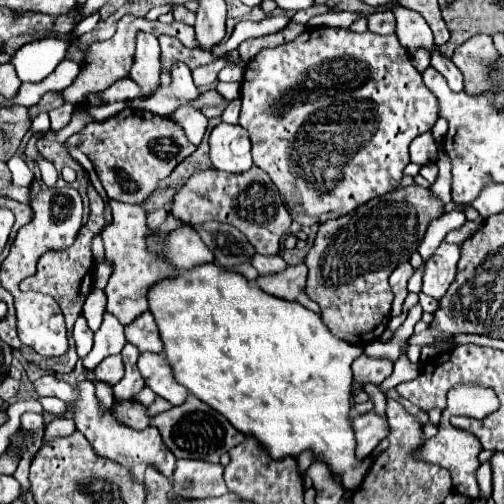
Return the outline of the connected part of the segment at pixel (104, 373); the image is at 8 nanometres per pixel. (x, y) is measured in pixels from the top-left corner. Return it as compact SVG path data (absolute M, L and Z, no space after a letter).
M110 355L110 357L106 357L92 373L96 375L96 379L110 381L110 383L118 383L120 377L124 375L122 357L120 357L120 355Z

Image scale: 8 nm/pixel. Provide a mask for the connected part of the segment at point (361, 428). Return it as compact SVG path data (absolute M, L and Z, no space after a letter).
M368 411L366 415L354 415L352 427L356 435L356 457L364 459L368 457L374 447L388 435L388 423L382 421L378 415Z

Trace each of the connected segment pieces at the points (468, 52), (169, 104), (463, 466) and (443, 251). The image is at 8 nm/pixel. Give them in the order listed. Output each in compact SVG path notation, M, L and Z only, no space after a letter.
M478 33L472 39L464 41L452 55L452 61L464 73L464 89L472 95L482 93L486 89L486 69L492 61L496 61L498 51L490 35Z
M176 65L172 69L172 85L160 87L150 99L130 99L128 107L132 109L148 109L156 115L168 115L190 99L196 99L200 93L192 81L192 71L186 65Z
M442 419L440 421L440 427L438 427L438 433L432 439L428 439L422 449L418 447L412 453L412 457L414 459L420 459L420 455L422 455L424 461L434 463L434 465L440 465L440 467L446 467L450 471L450 475L452 475L452 483L454 483L456 493L466 495L470 499L476 499L480 491L478 491L478 483L476 483L474 473L476 473L476 469L480 465L478 463L478 453L480 451L482 451L480 441L470 431L458 431L458 427L452 427L450 421L444 421Z
M442 241L434 255L424 263L422 291L434 299L440 299L456 275L456 263L460 259L460 247Z

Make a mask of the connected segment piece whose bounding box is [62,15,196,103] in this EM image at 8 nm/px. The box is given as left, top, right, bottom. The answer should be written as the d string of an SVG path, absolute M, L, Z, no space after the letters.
M124 15L118 25L116 25L116 33L112 39L108 41L102 41L102 43L94 43L86 49L86 59L84 59L84 69L78 73L78 77L74 79L74 83L70 87L66 87L62 91L64 99L68 103L78 103L84 95L88 93L98 93L98 91L104 91L106 87L110 87L114 81L122 79L128 75L130 67L132 67L132 61L134 61L134 41L136 41L136 33L138 31L148 31L152 35L174 35L178 37L186 47L196 47L196 39L194 39L194 27L182 23L182 21L172 21L172 23L160 23L158 19L156 21L144 21L144 19L138 19L134 15Z

